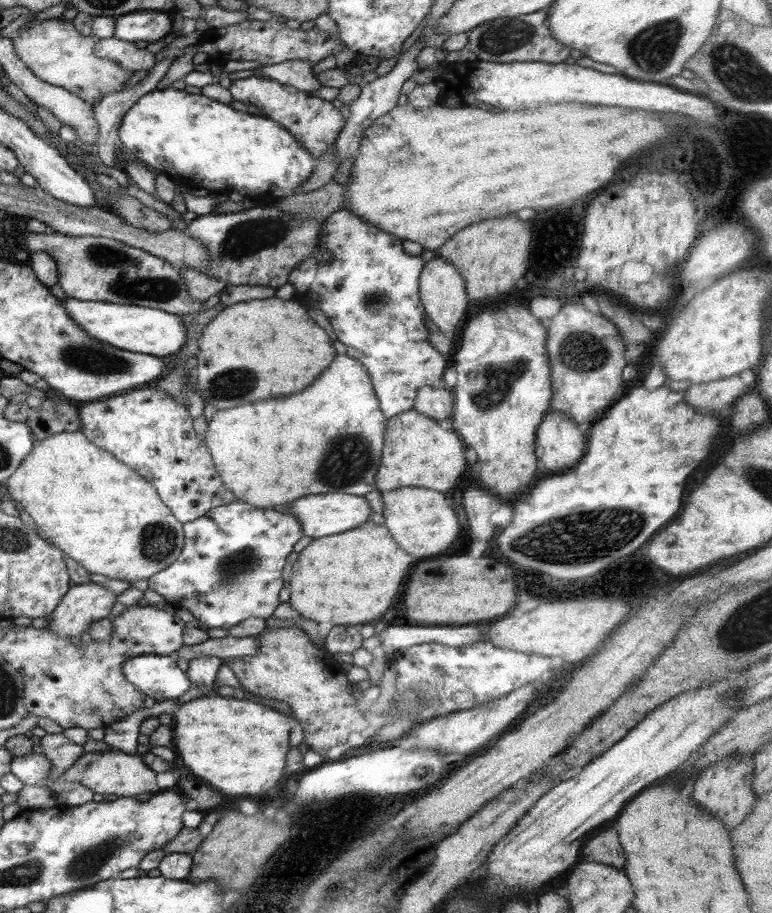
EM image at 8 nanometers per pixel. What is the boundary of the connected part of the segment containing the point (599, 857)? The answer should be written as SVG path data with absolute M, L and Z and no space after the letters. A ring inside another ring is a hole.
M612 825L602 828L600 832L585 840L581 850L586 861L609 864L621 871L624 868L625 850Z

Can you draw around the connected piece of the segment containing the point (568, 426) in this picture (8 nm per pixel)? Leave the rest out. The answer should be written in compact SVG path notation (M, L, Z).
M563 412L546 413L535 438L535 453L544 474L566 472L580 462L586 450L586 436L580 428Z

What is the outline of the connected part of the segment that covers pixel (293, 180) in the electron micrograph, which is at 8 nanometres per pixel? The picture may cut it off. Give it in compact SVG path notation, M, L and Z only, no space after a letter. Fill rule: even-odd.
M175 87L155 89L144 94L122 117L118 137L129 154L156 173L165 173L176 184L191 189L206 188L213 194L235 191L245 198L253 195L269 195L279 199L292 196L300 184L311 176L317 160L276 121L260 114L240 112L201 93L188 94L185 90L175 90Z

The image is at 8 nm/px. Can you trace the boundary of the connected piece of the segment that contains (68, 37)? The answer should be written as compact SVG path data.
M35 14L35 16L28 19L16 33L12 34L10 39L14 45L16 56L28 69L32 70L32 73L34 73L40 81L68 90L68 92L78 96L81 100L86 101L90 107L98 103L106 94L122 91L122 89L125 88L124 85L130 81L130 77L135 74L132 70L116 64L114 59L96 56L94 45L99 38L92 33L88 36L84 36L84 34L81 34L76 27L74 27L72 21L67 21L62 17L37 22Z

